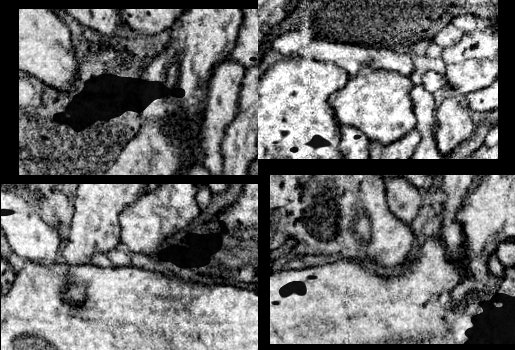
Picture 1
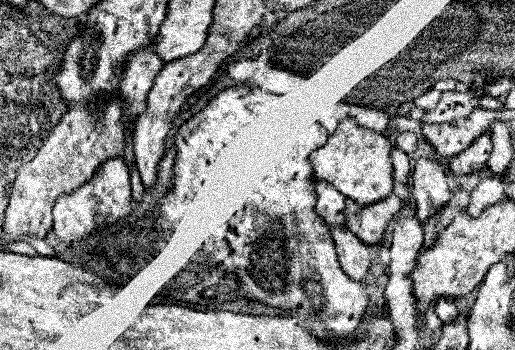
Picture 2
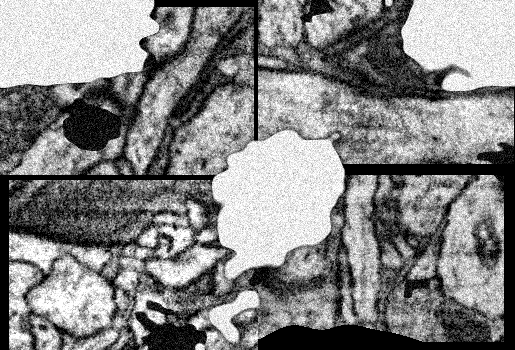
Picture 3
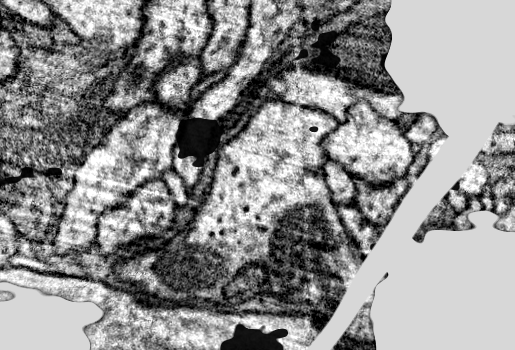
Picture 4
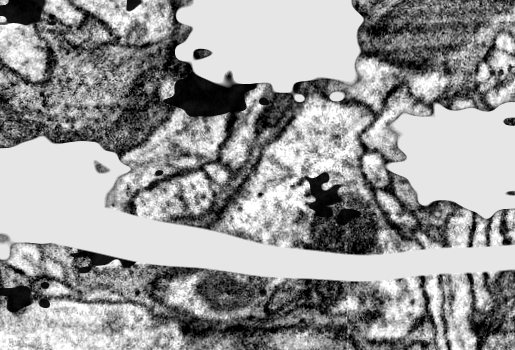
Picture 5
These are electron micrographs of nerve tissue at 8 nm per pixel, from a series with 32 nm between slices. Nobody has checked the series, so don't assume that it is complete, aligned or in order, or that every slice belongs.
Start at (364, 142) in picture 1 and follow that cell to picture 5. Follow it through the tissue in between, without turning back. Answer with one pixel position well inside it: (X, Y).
(375, 169)

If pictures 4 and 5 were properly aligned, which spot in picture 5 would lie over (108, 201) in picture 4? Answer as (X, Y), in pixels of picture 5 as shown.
(145, 186)

